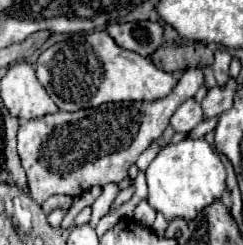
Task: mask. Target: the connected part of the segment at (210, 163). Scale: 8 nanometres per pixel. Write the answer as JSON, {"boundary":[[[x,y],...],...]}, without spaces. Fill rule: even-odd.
{"boundary":[[[187,138],[177,144],[167,144],[159,150],[155,160],[147,168],[147,188],[149,204],[157,212],[161,212],[167,218],[167,222],[177,216],[193,220],[203,206],[223,196],[225,166],[205,138]]]}

